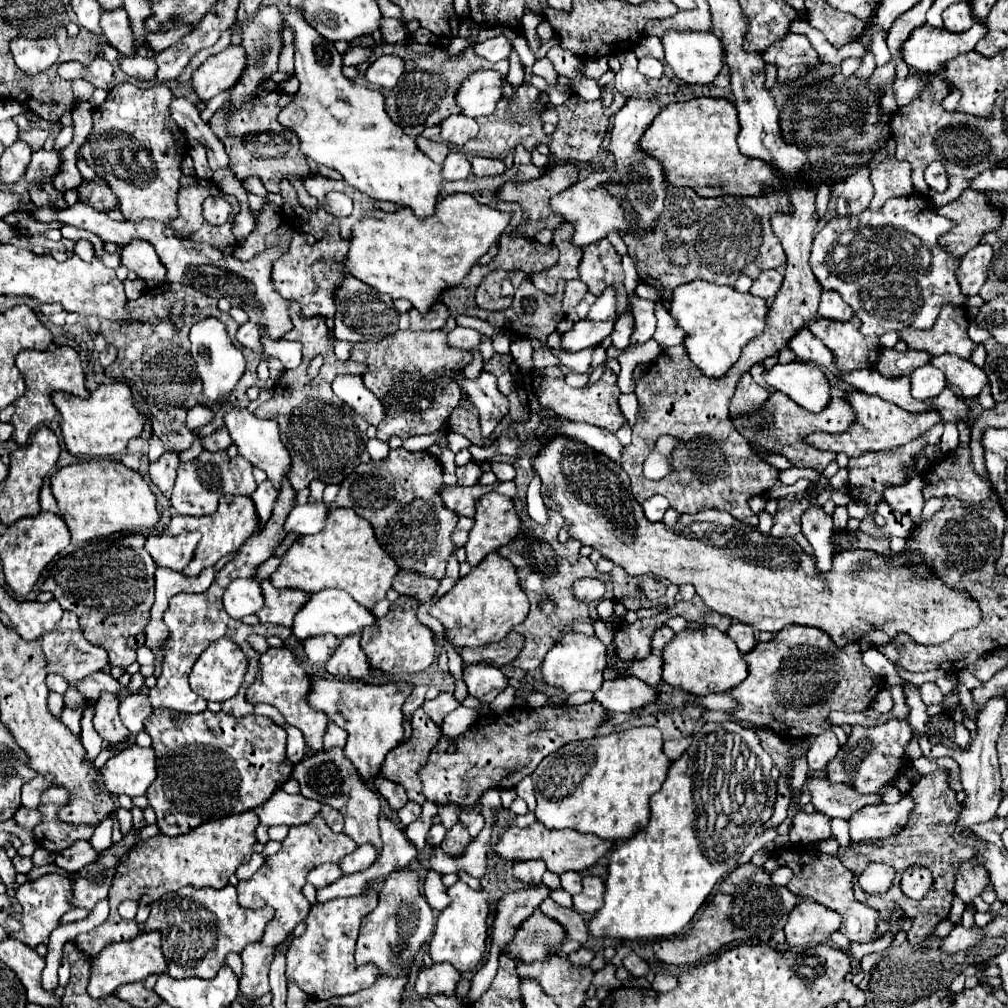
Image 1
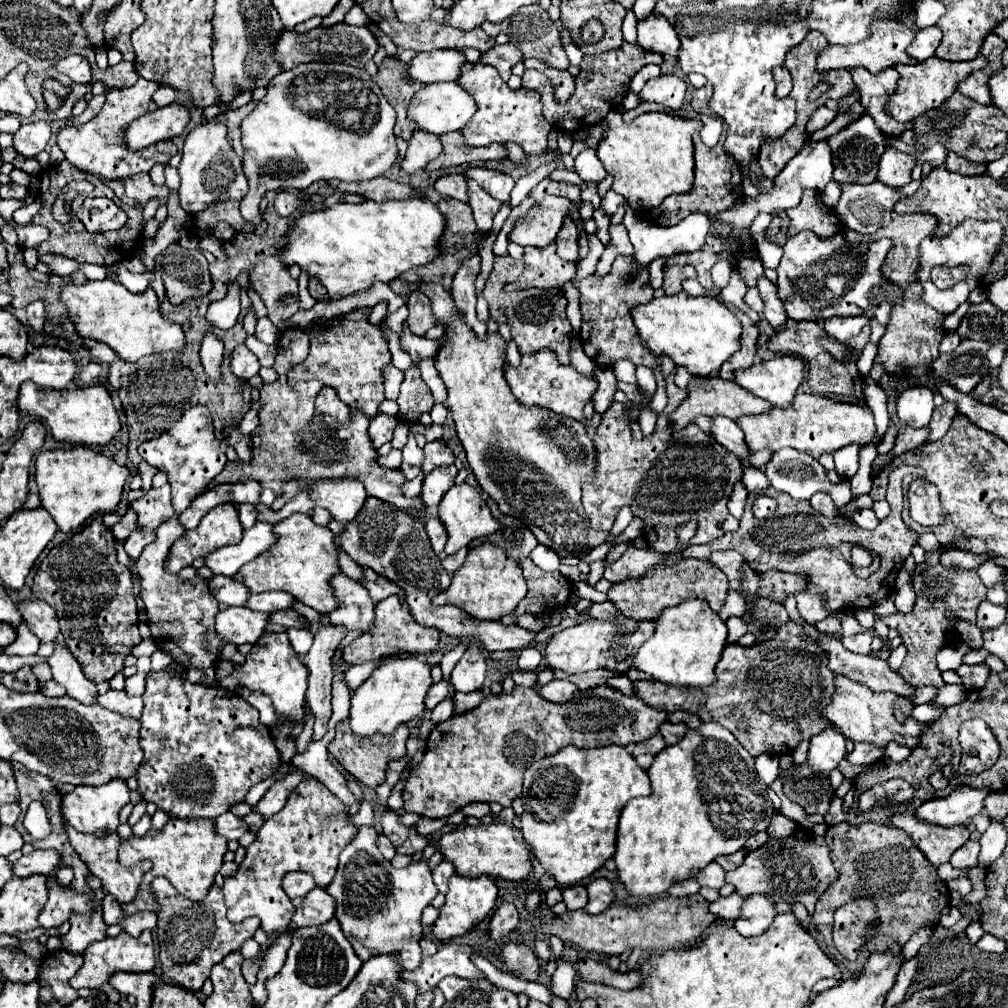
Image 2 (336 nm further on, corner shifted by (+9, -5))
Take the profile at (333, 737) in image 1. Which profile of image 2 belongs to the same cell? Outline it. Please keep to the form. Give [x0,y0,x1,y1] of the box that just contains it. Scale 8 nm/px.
[252,770,302,820]

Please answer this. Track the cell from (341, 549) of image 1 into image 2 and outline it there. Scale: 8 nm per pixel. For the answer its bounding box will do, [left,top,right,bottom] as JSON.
[234,514,340,614]

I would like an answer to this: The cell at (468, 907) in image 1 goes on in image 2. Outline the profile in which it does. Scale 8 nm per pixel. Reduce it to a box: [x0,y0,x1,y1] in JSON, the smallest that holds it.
[432,874,498,942]

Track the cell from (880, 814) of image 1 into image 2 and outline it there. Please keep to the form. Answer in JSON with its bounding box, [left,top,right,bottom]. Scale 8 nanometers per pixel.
[916,786,990,826]

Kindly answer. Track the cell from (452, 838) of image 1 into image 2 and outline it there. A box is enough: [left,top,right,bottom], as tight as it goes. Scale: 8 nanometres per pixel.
[432,862,454,894]

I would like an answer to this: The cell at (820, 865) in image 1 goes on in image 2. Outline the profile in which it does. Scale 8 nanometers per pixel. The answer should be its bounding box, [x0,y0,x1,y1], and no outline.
[726,830,838,914]

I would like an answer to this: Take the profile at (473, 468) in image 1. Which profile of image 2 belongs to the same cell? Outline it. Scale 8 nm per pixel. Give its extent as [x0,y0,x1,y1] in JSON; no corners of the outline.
[420,466,458,508]

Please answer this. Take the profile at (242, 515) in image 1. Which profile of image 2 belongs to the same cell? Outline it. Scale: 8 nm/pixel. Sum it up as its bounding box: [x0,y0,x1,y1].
[164,504,242,574]

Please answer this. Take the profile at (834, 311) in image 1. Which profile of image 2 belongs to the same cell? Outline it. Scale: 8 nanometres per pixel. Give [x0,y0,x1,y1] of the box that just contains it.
[822,318,868,342]

